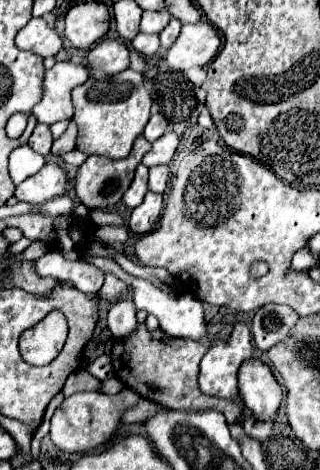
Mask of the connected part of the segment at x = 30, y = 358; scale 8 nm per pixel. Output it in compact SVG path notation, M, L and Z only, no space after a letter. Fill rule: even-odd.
M55 309L21 334L20 353L30 365L48 365L62 351L67 335L67 320L61 311Z

